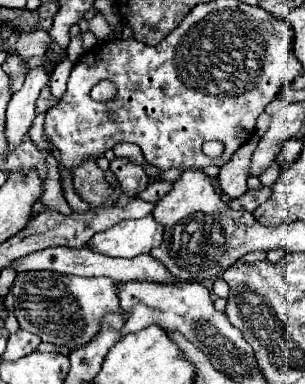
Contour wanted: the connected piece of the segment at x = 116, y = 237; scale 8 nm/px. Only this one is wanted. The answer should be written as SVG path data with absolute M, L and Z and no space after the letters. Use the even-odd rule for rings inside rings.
M152 216L140 220L124 220L110 230L98 232L88 242L88 248L104 256L134 258L162 244L162 230L162 224L158 224Z

